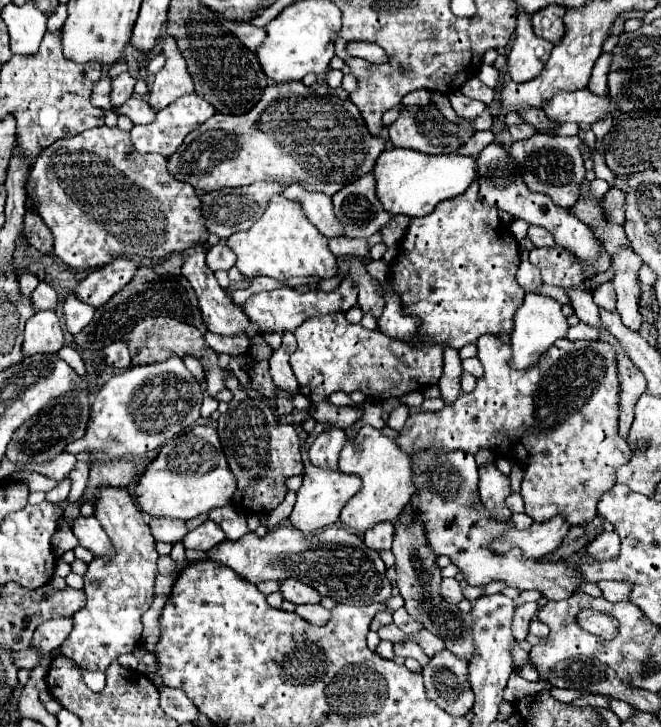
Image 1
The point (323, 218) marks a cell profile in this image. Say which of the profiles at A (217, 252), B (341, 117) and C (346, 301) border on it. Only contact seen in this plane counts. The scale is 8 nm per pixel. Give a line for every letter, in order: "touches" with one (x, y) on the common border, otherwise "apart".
A: apart
B: touches (310, 189)
C: apart

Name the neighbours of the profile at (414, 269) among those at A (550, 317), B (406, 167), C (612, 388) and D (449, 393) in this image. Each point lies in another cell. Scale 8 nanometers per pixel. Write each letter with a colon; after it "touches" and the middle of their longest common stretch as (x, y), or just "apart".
A: touches (514, 314)
B: touches (444, 200)
C: touches (485, 334)
D: touches (450, 346)

